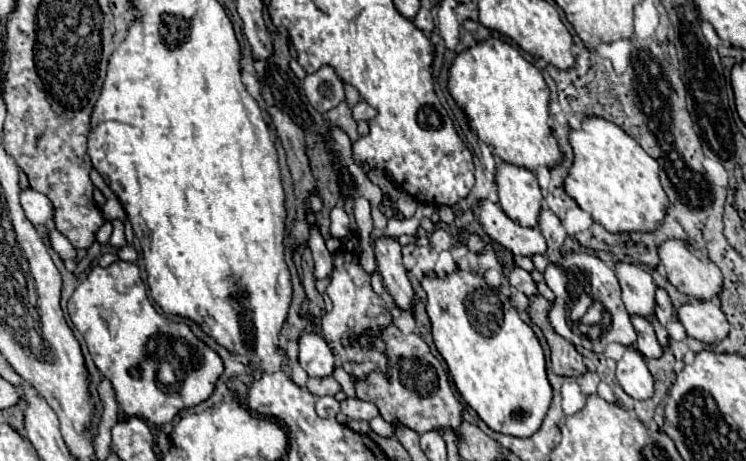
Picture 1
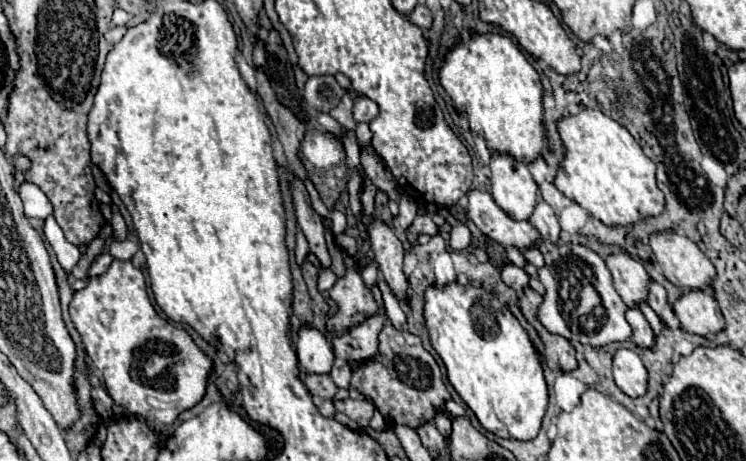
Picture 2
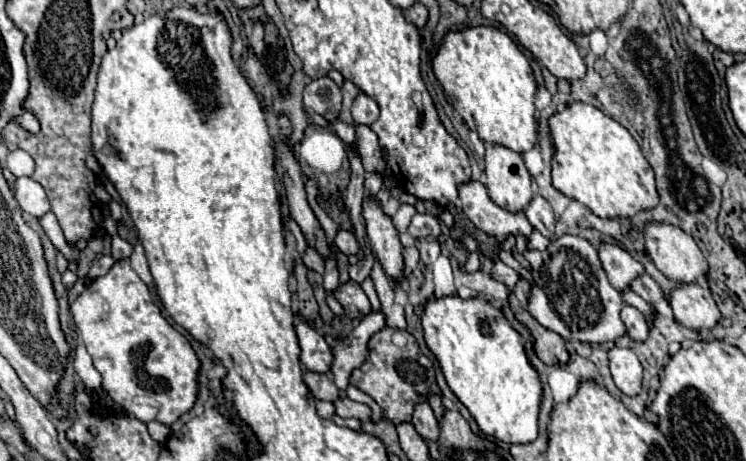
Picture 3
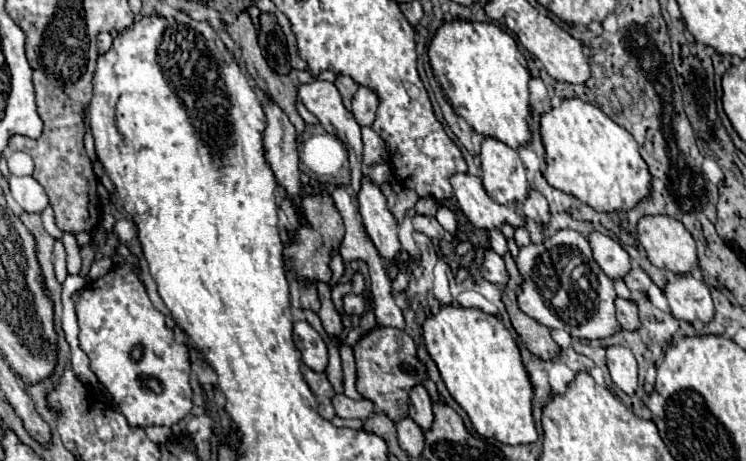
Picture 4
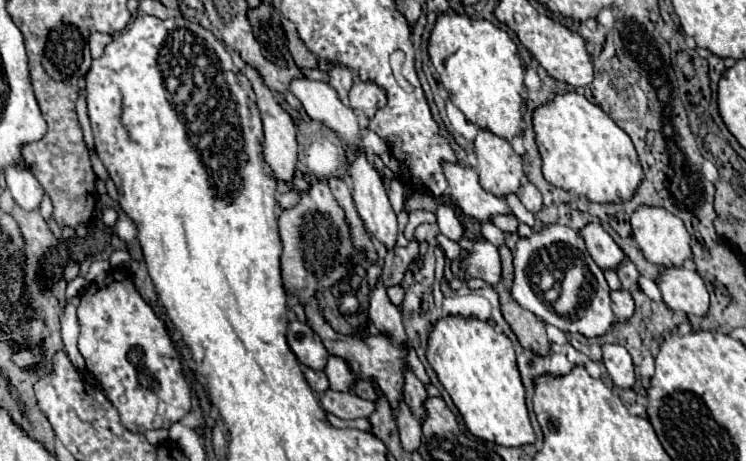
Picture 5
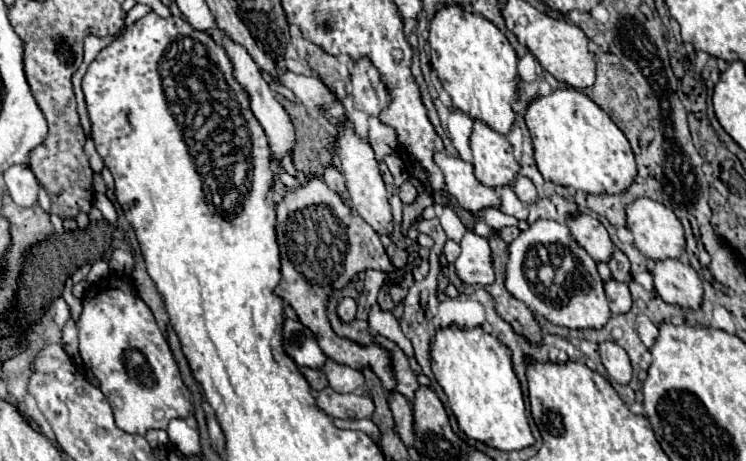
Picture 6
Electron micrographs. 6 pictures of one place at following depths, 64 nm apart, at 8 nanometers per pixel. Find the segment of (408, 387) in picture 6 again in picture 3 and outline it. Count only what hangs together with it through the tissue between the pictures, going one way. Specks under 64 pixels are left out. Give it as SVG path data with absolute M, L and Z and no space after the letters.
M422 402L420 406L416 406L414 416L412 416L412 424L416 428L416 432L426 440L426 442L434 442L438 440L438 422L432 414L432 408L428 406L428 402Z

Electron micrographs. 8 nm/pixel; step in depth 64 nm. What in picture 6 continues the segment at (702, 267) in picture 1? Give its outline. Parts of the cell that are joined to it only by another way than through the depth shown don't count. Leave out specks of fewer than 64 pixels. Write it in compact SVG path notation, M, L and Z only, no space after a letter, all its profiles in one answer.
M638 198L626 208L628 216L628 230L634 234L636 248L650 260L666 260L666 258L680 258L686 248L686 236L680 220L674 216L674 212L660 202L654 202L650 198Z

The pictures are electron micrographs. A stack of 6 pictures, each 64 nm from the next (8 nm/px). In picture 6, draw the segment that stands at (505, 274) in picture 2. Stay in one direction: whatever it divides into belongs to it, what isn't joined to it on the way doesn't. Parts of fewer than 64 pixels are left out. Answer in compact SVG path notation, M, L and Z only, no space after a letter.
M466 232L460 242L462 252L456 260L456 272L464 284L488 286L494 282L494 268L492 268L492 254L490 244L486 238Z

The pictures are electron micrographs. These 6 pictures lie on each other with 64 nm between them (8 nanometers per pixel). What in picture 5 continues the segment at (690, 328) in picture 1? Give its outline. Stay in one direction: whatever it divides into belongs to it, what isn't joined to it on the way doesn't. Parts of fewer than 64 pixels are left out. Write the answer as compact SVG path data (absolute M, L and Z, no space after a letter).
M664 268L658 280L658 288L670 310L698 318L704 318L708 314L708 290L694 270Z

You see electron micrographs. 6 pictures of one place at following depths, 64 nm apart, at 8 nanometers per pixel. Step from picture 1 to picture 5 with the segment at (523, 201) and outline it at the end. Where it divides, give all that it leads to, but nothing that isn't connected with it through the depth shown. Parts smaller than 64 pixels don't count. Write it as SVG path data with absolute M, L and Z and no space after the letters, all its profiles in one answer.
M480 130L474 140L474 150L478 158L480 184L486 192L504 198L520 190L524 178L522 158L504 138Z

